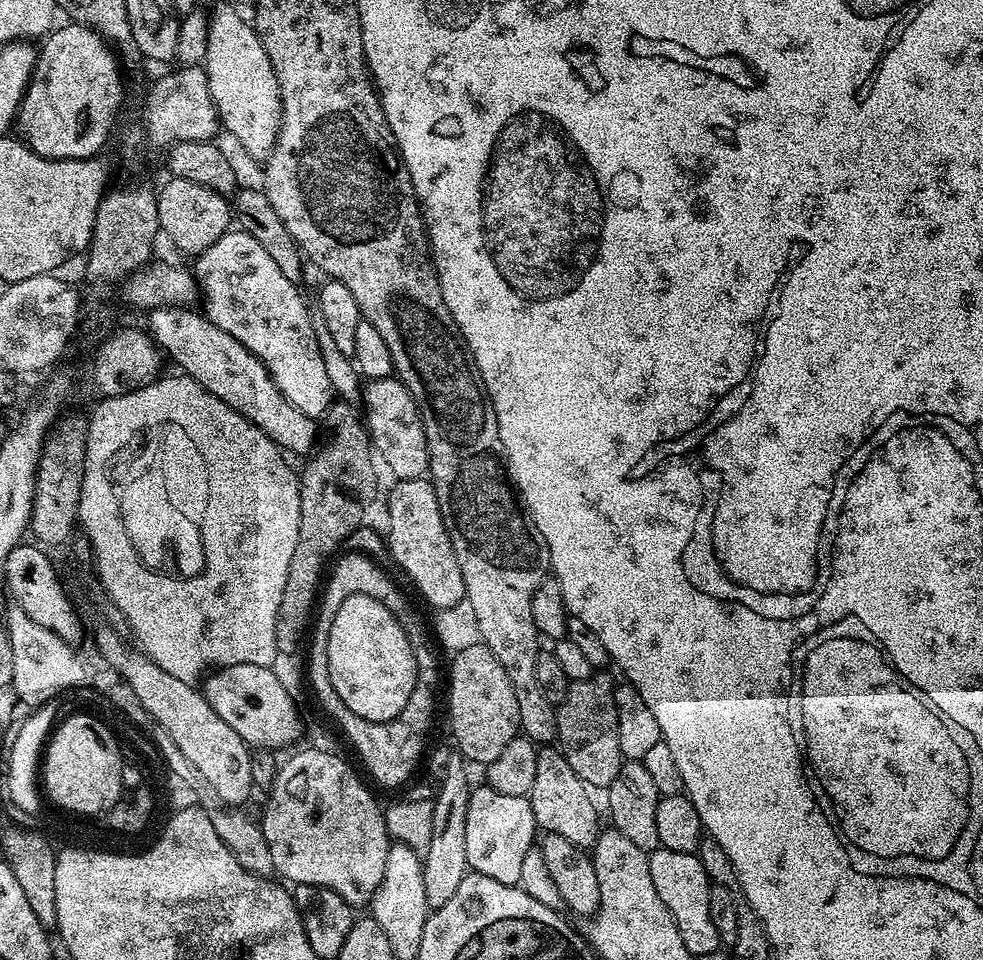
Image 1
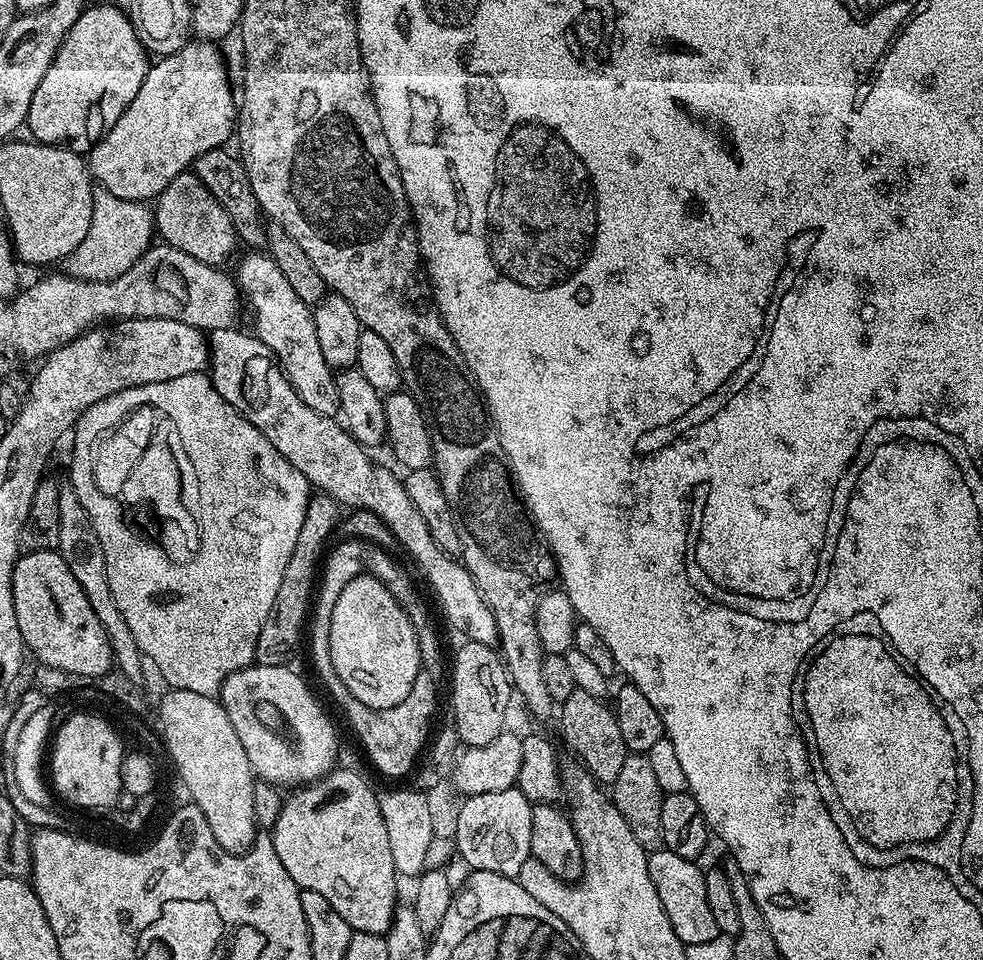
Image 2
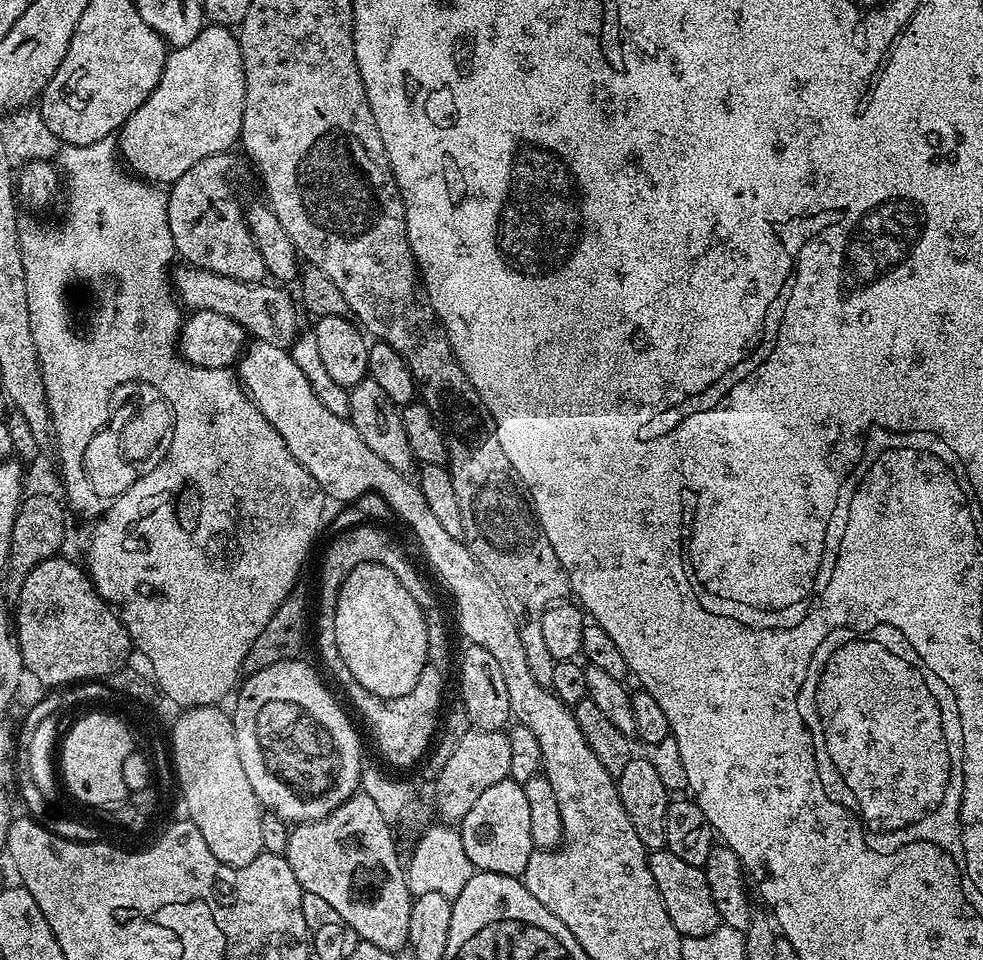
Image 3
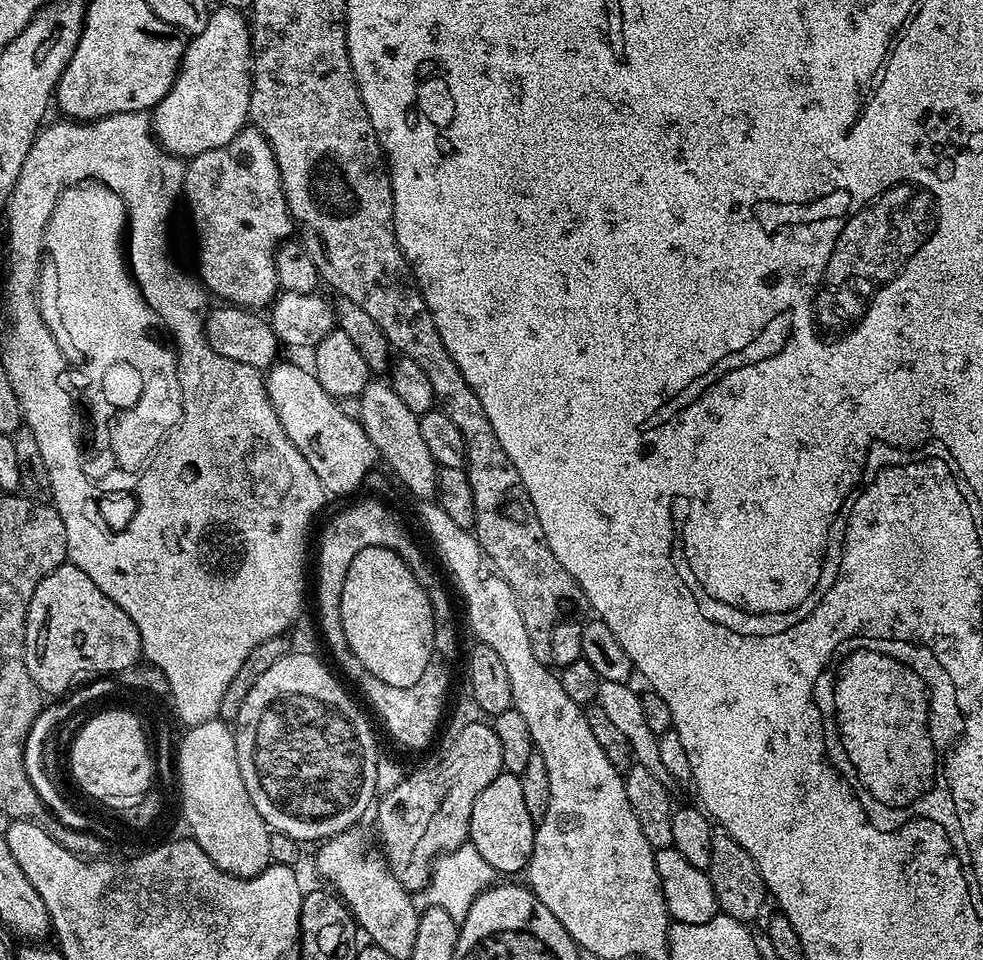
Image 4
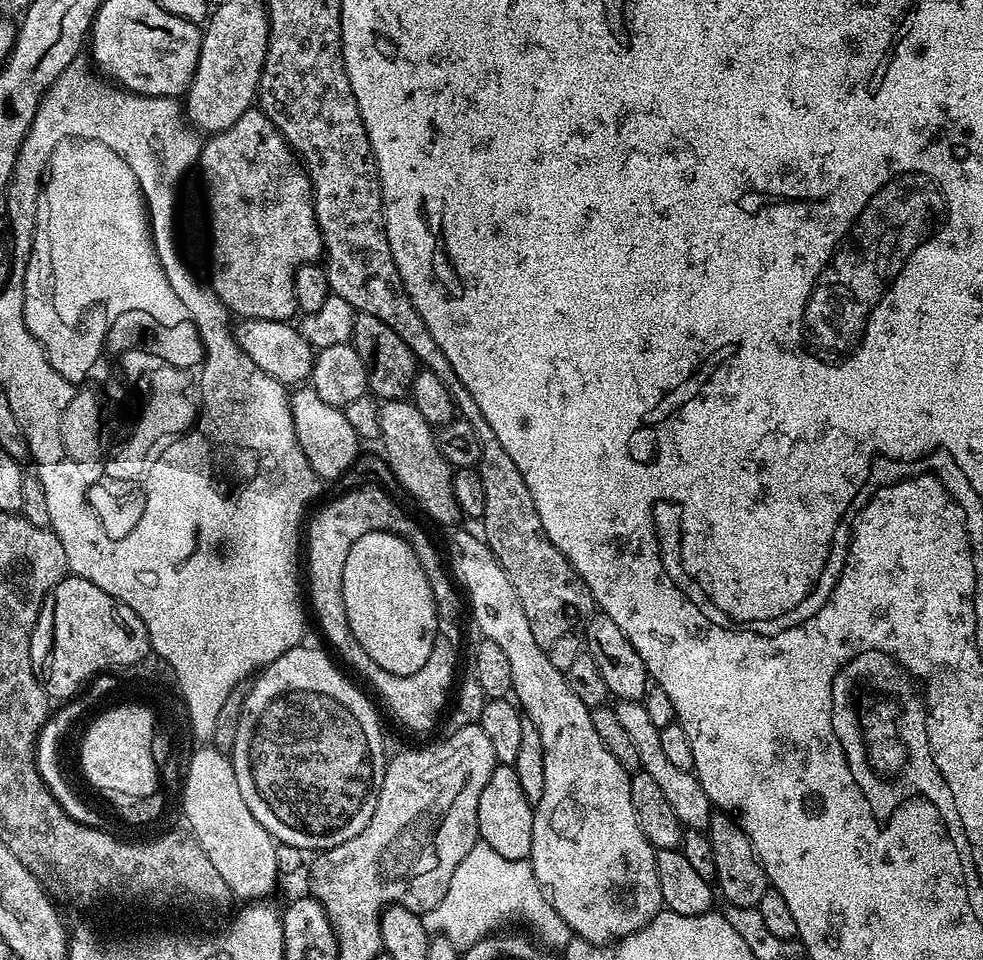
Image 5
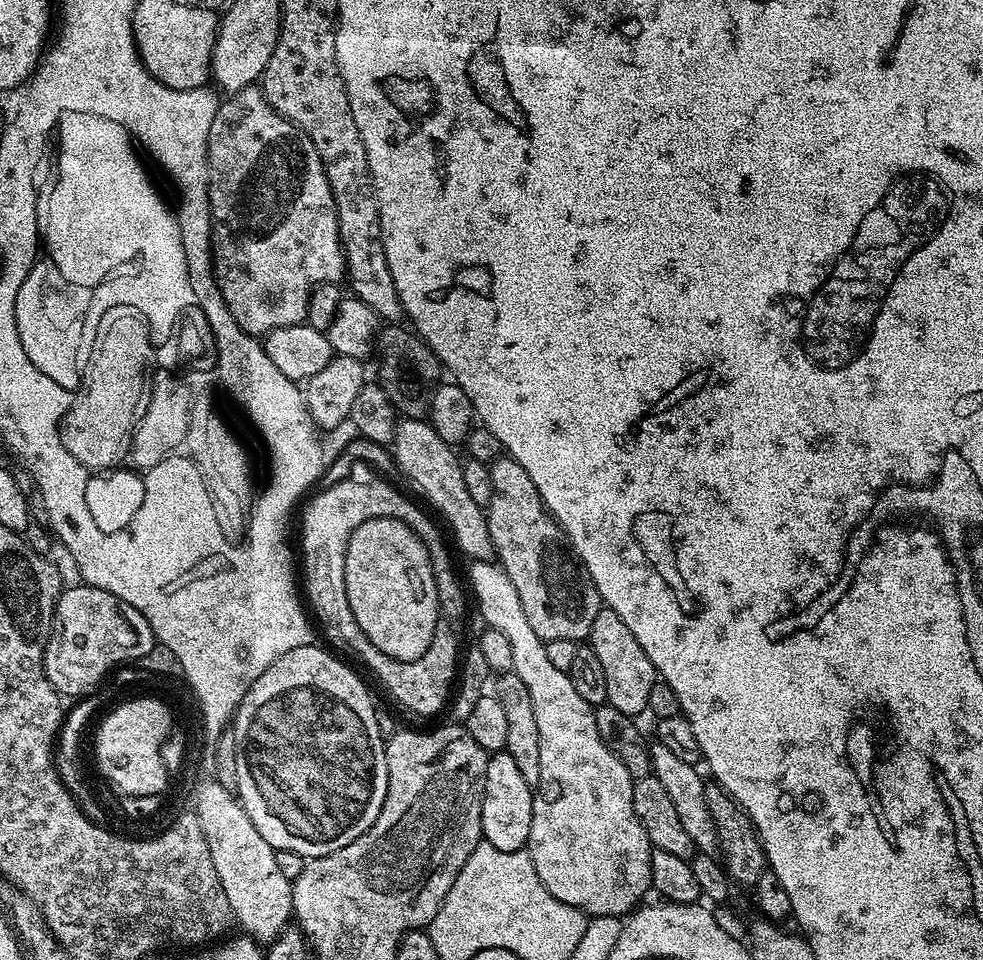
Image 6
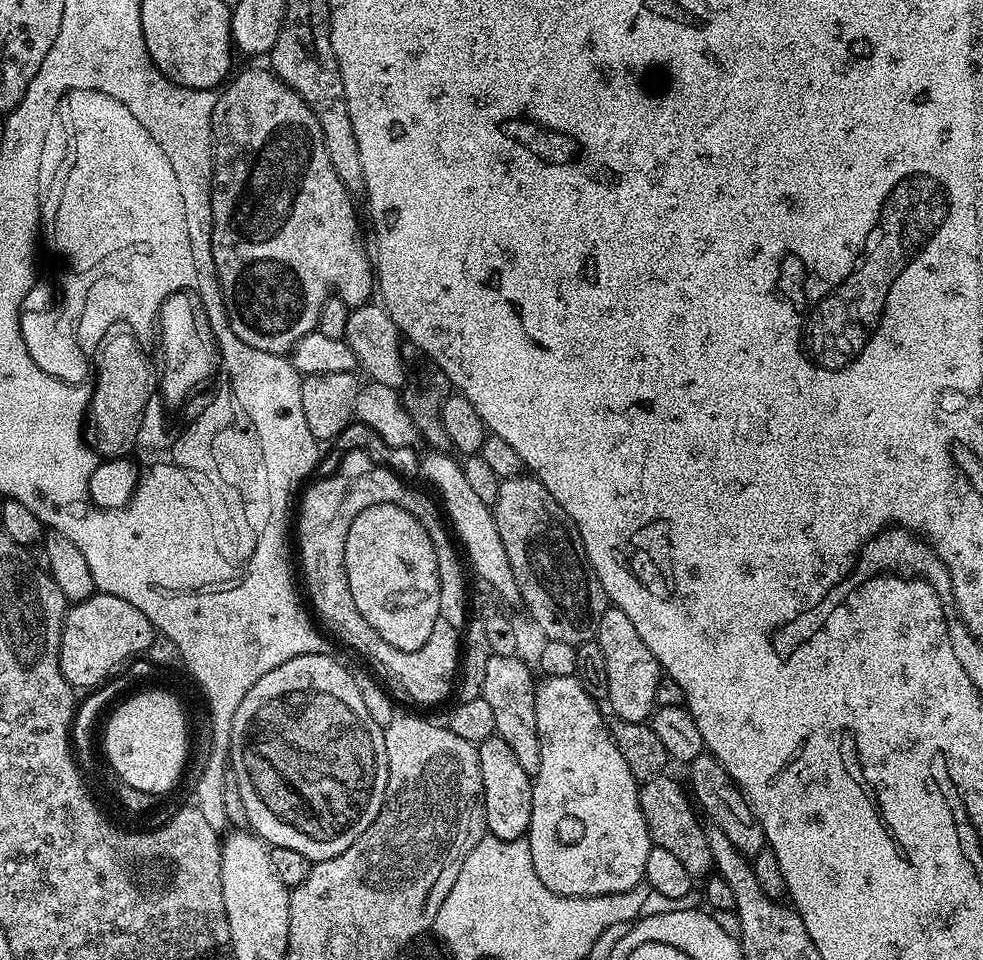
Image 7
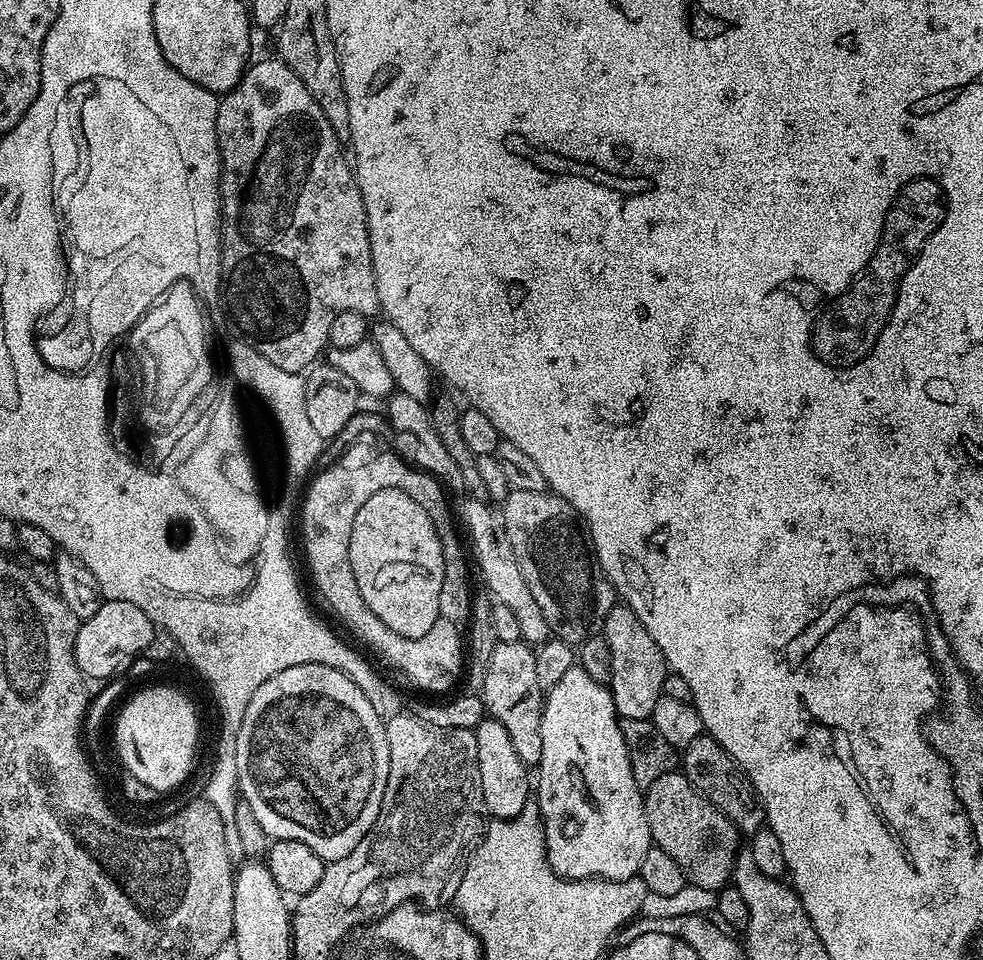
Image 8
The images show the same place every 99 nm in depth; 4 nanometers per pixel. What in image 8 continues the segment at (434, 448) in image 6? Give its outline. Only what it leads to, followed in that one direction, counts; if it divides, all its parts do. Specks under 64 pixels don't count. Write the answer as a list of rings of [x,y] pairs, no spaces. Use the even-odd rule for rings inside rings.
[[[465,499],[464,520],[468,523],[468,536],[472,539],[470,552],[476,555],[476,568],[484,579],[483,587],[495,603],[514,610],[514,619],[522,629],[521,640],[526,644],[539,646],[549,639],[550,629],[546,622],[546,614],[542,614],[542,606],[538,606],[534,594],[530,594],[530,586],[526,586],[526,578],[522,578],[522,566],[518,566],[518,558],[514,558],[514,550],[510,547],[510,538],[506,538],[504,521],[499,515],[491,512],[489,505],[474,499]]]

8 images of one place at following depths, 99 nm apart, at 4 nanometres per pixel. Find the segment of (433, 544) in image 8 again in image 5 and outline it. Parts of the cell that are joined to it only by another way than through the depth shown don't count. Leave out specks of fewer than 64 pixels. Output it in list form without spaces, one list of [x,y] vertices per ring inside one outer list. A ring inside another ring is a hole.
[[[393,532],[362,534],[346,554],[346,567],[342,569],[342,602],[346,610],[346,622],[362,650],[390,674],[405,676],[414,674],[426,666],[430,650],[434,650],[438,635],[434,594],[426,573],[410,544]]]

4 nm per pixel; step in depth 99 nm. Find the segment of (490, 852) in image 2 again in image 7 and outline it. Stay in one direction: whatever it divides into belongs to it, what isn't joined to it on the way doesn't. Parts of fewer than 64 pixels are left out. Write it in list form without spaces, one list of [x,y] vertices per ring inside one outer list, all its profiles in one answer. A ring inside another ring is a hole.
[[[498,735],[483,740],[477,747],[476,753],[482,770],[488,832],[503,840],[521,839],[530,826],[533,777],[528,776],[526,770],[522,770],[522,765],[511,752],[510,746],[506,746],[506,742],[502,742],[502,738]]]

